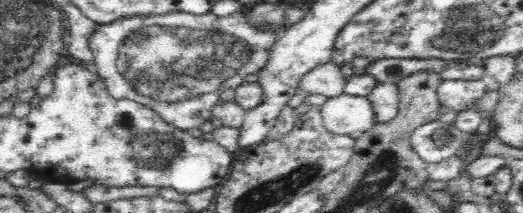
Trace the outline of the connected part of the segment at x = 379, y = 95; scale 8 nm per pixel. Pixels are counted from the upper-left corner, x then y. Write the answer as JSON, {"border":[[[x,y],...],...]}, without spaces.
{"border":[[[377,82],[366,95],[373,106],[377,123],[389,123],[397,117],[400,105],[397,84]]]}

